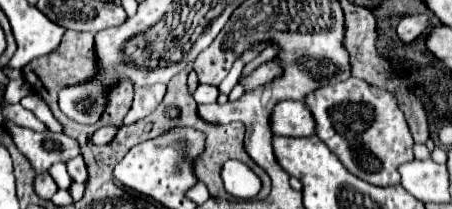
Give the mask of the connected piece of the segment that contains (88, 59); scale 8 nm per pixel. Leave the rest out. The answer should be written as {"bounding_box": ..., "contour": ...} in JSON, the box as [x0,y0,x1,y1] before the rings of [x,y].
{"bounding_box":[23,29,95,135],"contour":[[[67,29],[59,47],[55,51],[51,51],[49,55],[45,57],[39,57],[39,59],[33,59],[31,63],[27,63],[23,67],[23,77],[27,79],[27,83],[31,85],[31,91],[37,93],[47,105],[49,109],[53,111],[55,119],[63,125],[65,129],[65,135],[69,135],[69,119],[63,117],[63,113],[57,109],[57,91],[65,85],[75,85],[83,79],[89,79],[93,75],[93,63],[95,63],[94,52],[94,34],[89,32],[79,32],[71,29]]]}

